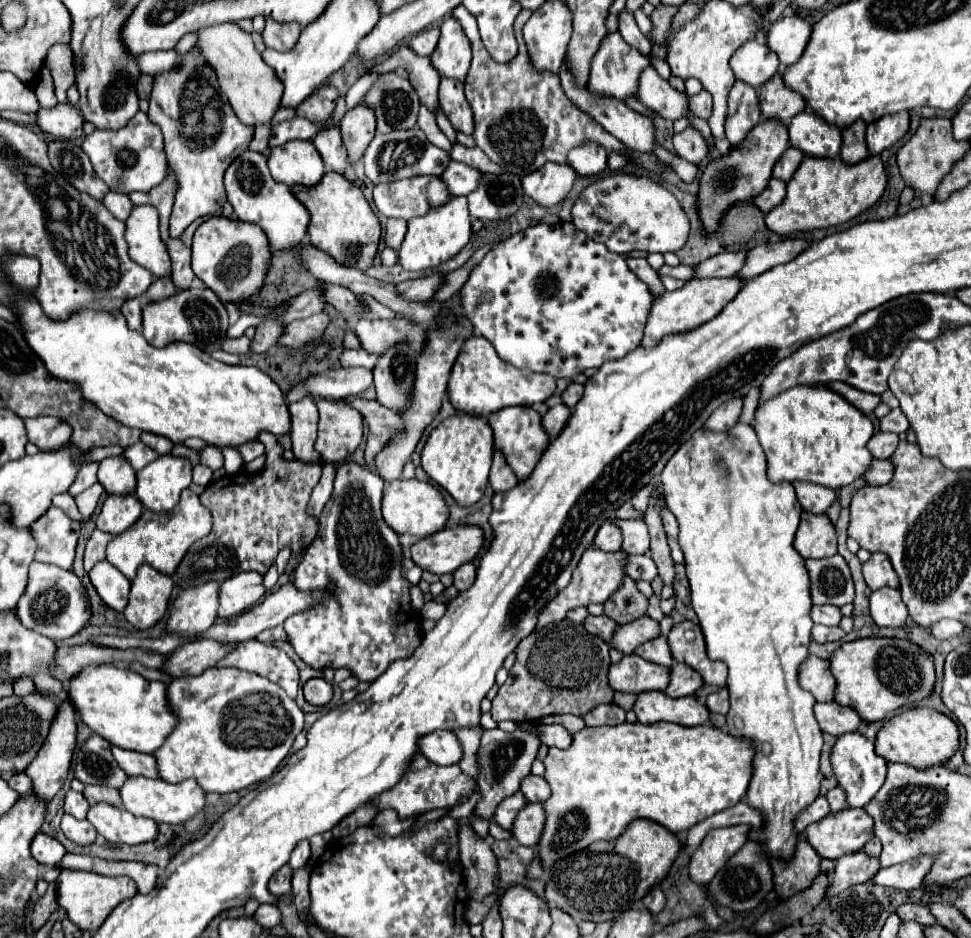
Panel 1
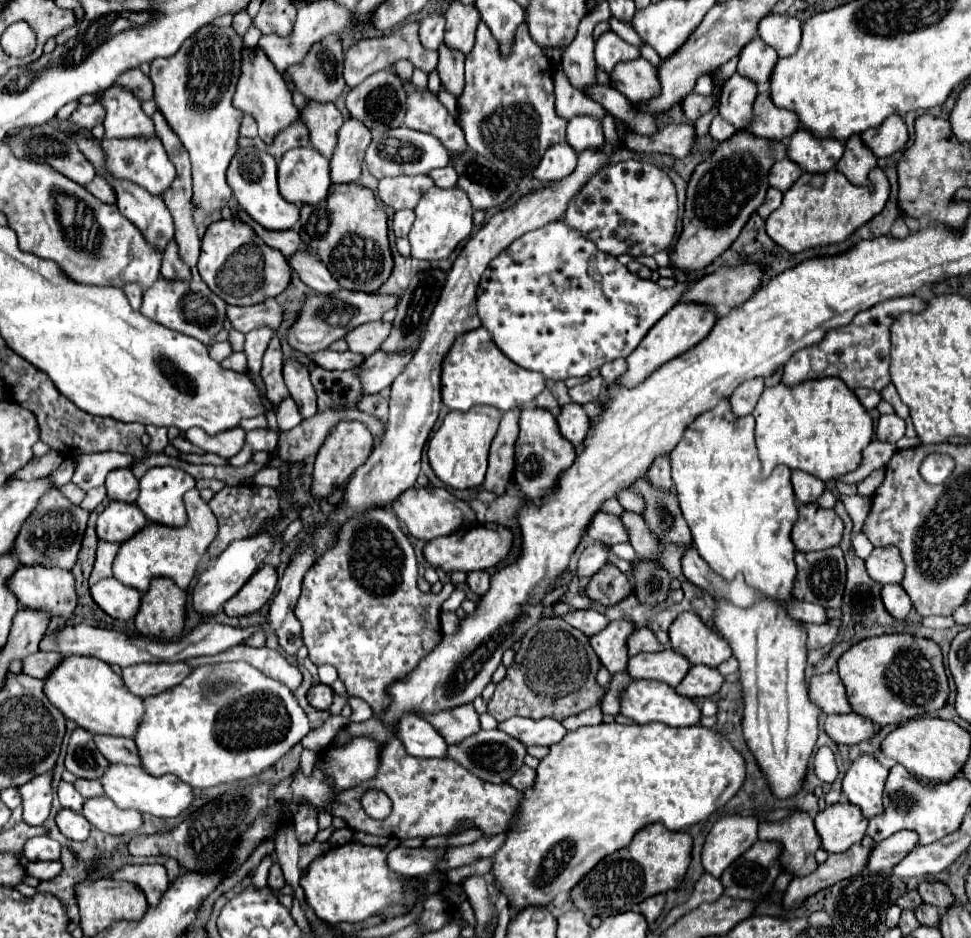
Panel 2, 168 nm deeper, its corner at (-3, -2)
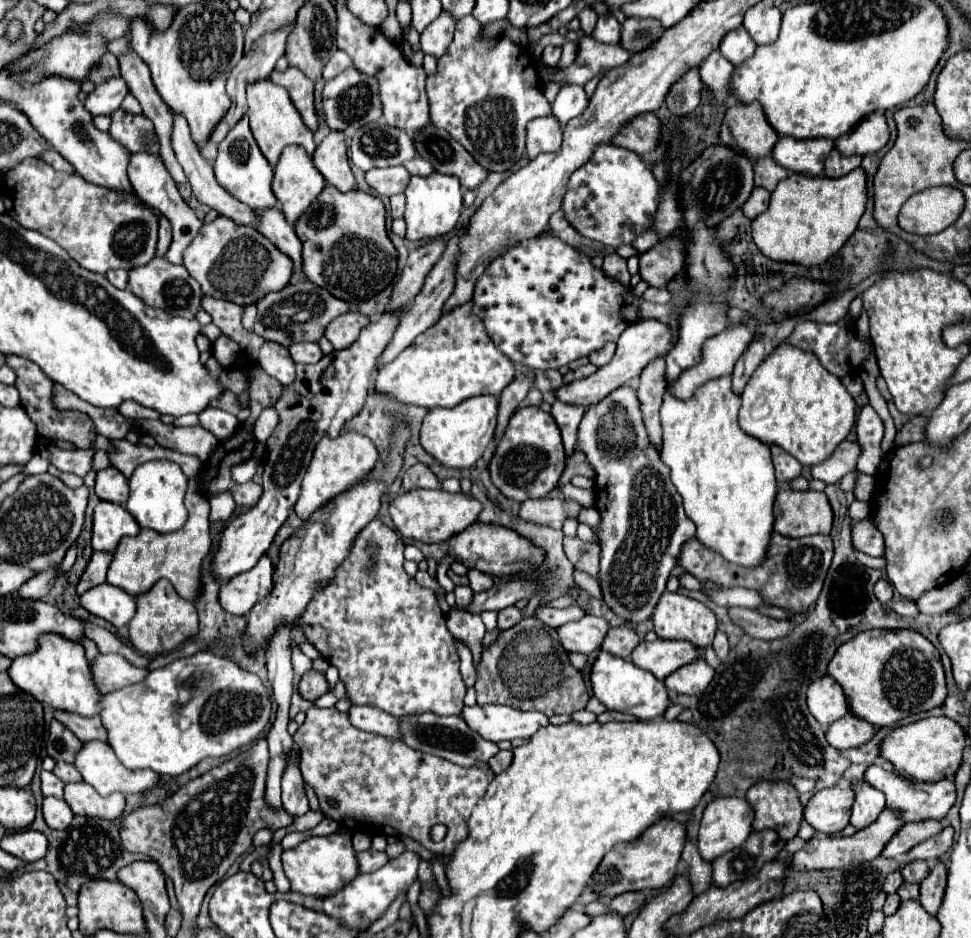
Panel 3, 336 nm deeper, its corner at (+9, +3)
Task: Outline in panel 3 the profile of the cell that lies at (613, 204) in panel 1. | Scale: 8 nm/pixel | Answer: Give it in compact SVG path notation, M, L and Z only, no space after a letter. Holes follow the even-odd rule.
M596 145L592 157L570 177L564 195L564 211L578 233L610 247L632 243L652 225L658 205L658 181L648 165L624 147Z

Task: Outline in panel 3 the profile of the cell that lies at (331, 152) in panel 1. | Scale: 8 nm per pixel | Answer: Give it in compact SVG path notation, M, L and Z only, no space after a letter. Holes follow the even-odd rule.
M288 67L284 71L272 71L268 77L276 85L284 85L290 93L290 99L294 107L298 109L300 117L304 119L306 127L310 131L318 131L318 117L314 111L314 81L310 81L300 69Z

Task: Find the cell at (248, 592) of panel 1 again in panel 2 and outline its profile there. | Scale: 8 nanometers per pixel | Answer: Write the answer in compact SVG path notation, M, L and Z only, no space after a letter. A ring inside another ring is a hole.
M264 564L260 570L252 574L246 586L242 586L242 590L226 602L224 612L228 616L246 616L258 612L272 598L276 580L276 568L272 564Z

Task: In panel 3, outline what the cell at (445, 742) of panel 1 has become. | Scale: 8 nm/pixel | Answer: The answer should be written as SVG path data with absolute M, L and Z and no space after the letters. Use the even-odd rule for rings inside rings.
M350 705L348 719L352 725L356 725L362 731L386 735L390 739L400 739L398 721L390 713L382 713L382 709L378 709L378 707Z

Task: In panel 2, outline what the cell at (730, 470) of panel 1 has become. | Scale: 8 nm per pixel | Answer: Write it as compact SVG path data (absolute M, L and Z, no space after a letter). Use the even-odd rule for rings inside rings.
M728 400L720 402L714 410L708 410L690 424L690 430L686 430L682 442L678 442L670 454L670 466L680 508L692 532L692 544L702 560L726 582L732 582L736 574L742 574L746 584L762 594L758 602L748 608L734 606L726 598L714 600L714 628L728 642L732 656L738 660L744 700L742 736L754 754L756 764L762 770L762 776L774 798L792 798L802 792L806 784L806 770L814 756L818 724L824 712L810 698L804 678L808 658L806 628L788 614L788 604L794 600L794 584L798 576L794 562L796 548L790 538L792 526L798 520L798 502L790 486L790 470L786 470L786 466L778 466L774 474L762 478L762 466L754 440L754 418L736 418L730 412Z

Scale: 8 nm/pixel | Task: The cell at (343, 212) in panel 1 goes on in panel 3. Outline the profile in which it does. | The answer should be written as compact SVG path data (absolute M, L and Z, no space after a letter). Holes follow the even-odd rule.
M328 185L294 229L302 241L304 275L350 305L376 297L396 279L398 251L386 231L386 207L374 195L364 191L342 193Z

